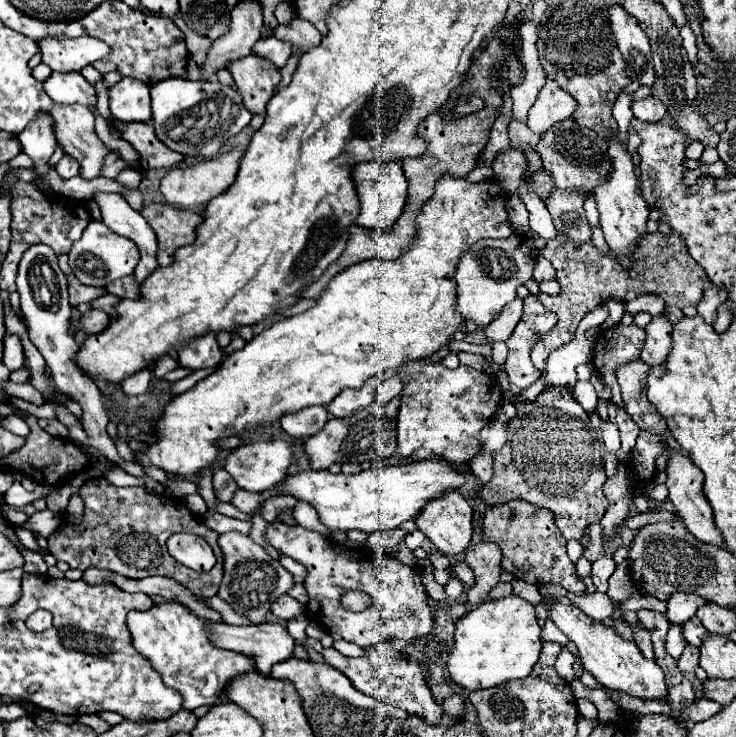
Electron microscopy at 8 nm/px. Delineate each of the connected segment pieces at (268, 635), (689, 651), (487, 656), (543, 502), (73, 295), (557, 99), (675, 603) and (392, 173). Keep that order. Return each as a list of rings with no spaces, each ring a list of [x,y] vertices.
[[[220,622],[220,624],[212,624],[210,638],[220,648],[254,656],[257,671],[264,675],[264,678],[270,678],[270,668],[274,664],[290,660],[294,656],[294,638],[278,622],[266,622],[266,624],[258,624],[258,626],[254,626],[254,624],[250,624],[250,626],[228,626],[228,624]]]
[[[686,644],[684,652],[678,660],[678,666],[682,672],[694,672],[694,668],[698,666],[698,648],[692,644]]]
[[[520,596],[484,602],[456,622],[454,650],[448,656],[448,670],[454,684],[466,690],[482,690],[500,686],[508,680],[530,676],[540,658],[540,626],[534,606]]]
[[[550,386],[536,400],[514,402],[514,406],[518,414],[506,424],[508,440],[504,448],[494,454],[494,476],[488,484],[484,484],[482,498],[486,500],[488,506],[522,498],[540,508],[548,508],[554,514],[554,522],[558,530],[562,532],[562,536],[566,540],[572,540],[572,538],[580,540],[584,530],[590,524],[602,520],[608,506],[608,500],[602,494],[602,484],[606,482],[606,472],[602,462],[602,456],[604,456],[602,438],[590,426],[588,412],[576,402],[570,388]]]
[[[70,278],[70,302],[72,306],[80,302],[90,302],[98,296],[102,296],[106,290],[104,288],[92,288],[92,286],[82,286],[76,278]]]
[[[546,80],[538,94],[538,100],[528,112],[528,128],[536,134],[544,134],[552,124],[570,118],[574,108],[576,100],[560,86],[556,86],[554,80]]]
[[[674,592],[666,600],[666,618],[672,624],[684,624],[684,622],[688,622],[696,614],[696,610],[702,604],[706,604],[706,600],[700,598],[700,596],[696,596],[696,594]]]
[[[362,162],[354,168],[352,176],[360,196],[360,216],[356,218],[356,224],[362,228],[392,230],[408,202],[408,180],[402,172],[402,166],[398,162]]]

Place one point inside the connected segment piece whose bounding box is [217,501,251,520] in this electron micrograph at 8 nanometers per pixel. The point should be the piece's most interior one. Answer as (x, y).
(228, 509)

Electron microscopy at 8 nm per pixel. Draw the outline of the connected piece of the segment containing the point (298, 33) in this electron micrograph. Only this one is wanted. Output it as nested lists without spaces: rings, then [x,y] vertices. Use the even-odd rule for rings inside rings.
[[[294,18],[286,26],[274,28],[274,36],[280,38],[280,40],[292,42],[294,50],[302,50],[302,52],[306,52],[308,48],[320,44],[320,40],[322,40],[322,34],[310,22],[300,20],[300,18]]]

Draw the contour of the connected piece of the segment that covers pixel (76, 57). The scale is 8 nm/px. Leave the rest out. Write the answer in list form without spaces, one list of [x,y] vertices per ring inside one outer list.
[[[66,38],[66,40],[40,40],[38,44],[42,62],[48,64],[56,72],[72,72],[72,70],[82,70],[84,66],[104,58],[110,48],[108,44],[96,40],[96,38]]]

